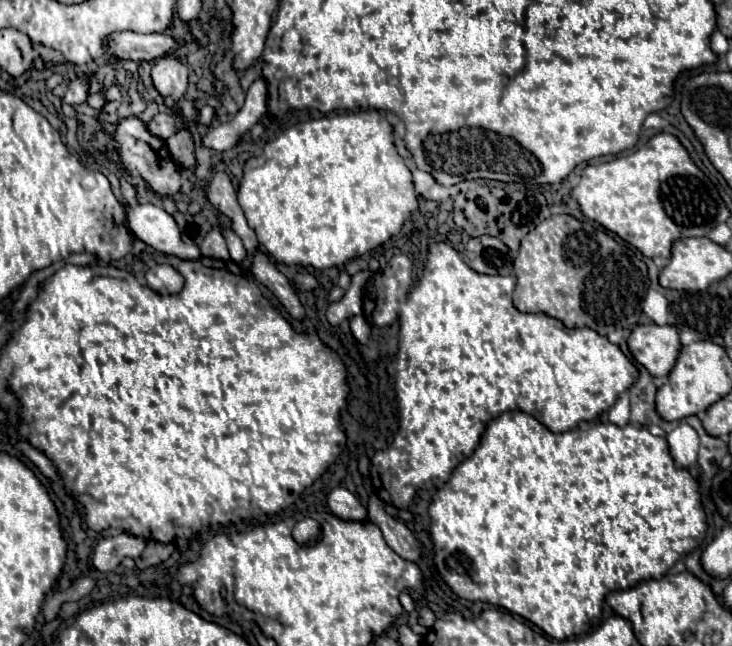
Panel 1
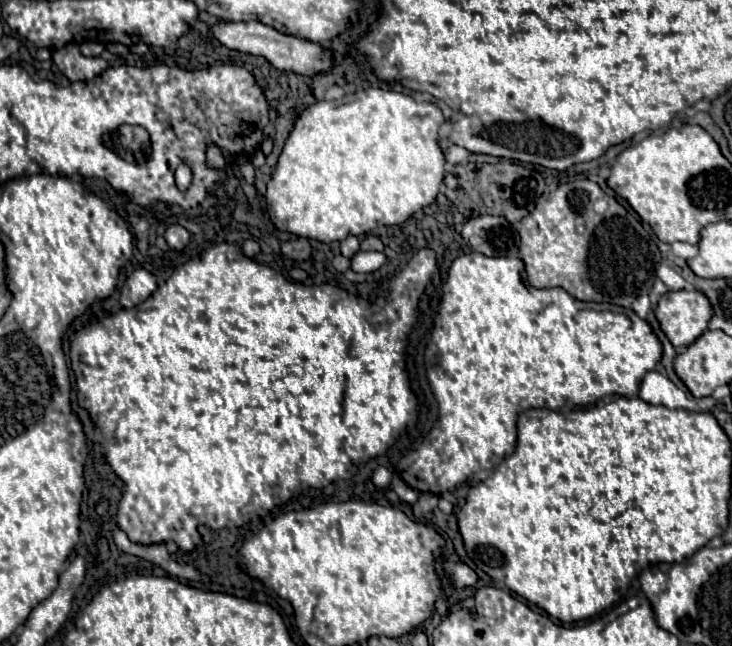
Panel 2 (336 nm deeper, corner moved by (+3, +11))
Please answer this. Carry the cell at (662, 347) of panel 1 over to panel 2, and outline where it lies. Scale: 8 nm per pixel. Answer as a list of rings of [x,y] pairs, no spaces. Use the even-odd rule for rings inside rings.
[[[668,291],[660,297],[654,315],[668,341],[678,349],[704,333],[712,307],[700,291]]]

